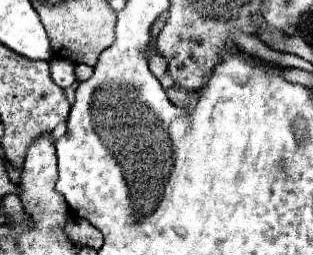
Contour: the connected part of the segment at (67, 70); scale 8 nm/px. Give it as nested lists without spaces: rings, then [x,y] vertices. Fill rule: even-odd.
[[[52,58],[50,60],[50,72],[52,72],[52,80],[60,86],[60,88],[68,88],[76,82],[76,74],[74,74],[74,62],[68,58]]]

